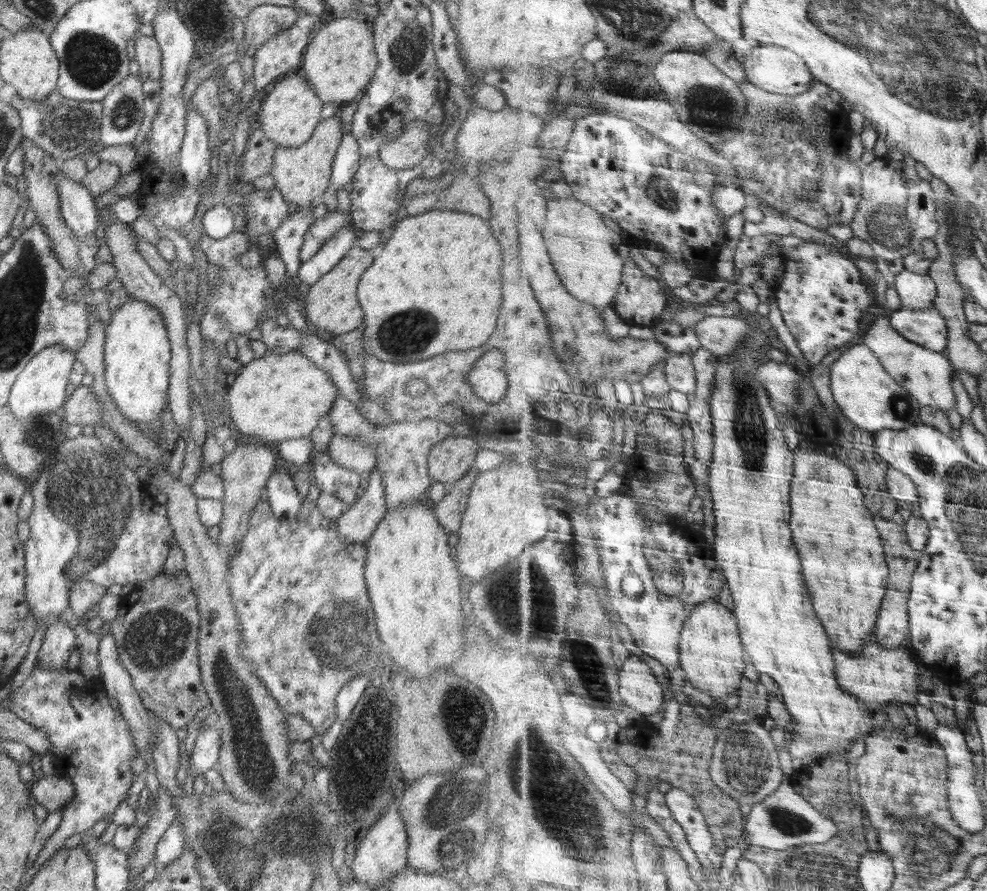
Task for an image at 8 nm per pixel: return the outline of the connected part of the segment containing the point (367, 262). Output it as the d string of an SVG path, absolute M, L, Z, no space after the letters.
M355 244L330 272L304 289L306 319L314 330L334 338L362 326L364 311L357 297L357 284L362 273L372 266L376 252L367 251Z

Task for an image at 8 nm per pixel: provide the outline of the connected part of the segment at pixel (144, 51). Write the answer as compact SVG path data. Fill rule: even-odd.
M140 35L135 40L135 59L140 67L138 76L144 82L160 80L162 55L159 44L154 37Z

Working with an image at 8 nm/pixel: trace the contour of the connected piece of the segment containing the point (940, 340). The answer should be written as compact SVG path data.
M902 306L890 313L892 324L903 337L938 353L946 353L949 345L949 322L937 308L911 309Z

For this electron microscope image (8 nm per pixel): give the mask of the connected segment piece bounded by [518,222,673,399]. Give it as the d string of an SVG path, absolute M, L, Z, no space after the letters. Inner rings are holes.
M536 222L520 224L518 248L524 248L524 250L520 250L520 256L524 256L524 264L520 264L518 268L520 268L520 272L524 272L524 280L530 280L530 272L532 272L536 294L550 318L554 350L564 363L566 370L585 384L585 392L590 396L600 399L595 387L596 382L604 377L612 383L615 379L625 379L628 383L640 383L663 360L670 358L673 354L668 346L654 338L644 340L628 336L618 339L618 341L612 341L608 337L608 328L606 328L600 308L578 300L564 286L562 278L558 276L558 272L554 268L554 262L548 254L548 246L546 246L544 236L538 230ZM530 256L532 256L532 264L530 264Z

